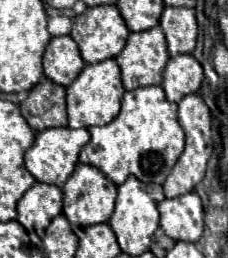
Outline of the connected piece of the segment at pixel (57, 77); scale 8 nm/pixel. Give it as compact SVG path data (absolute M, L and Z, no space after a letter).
M71 36L51 38L43 54L43 68L49 80L61 86L69 86L79 76L83 66L85 62Z

